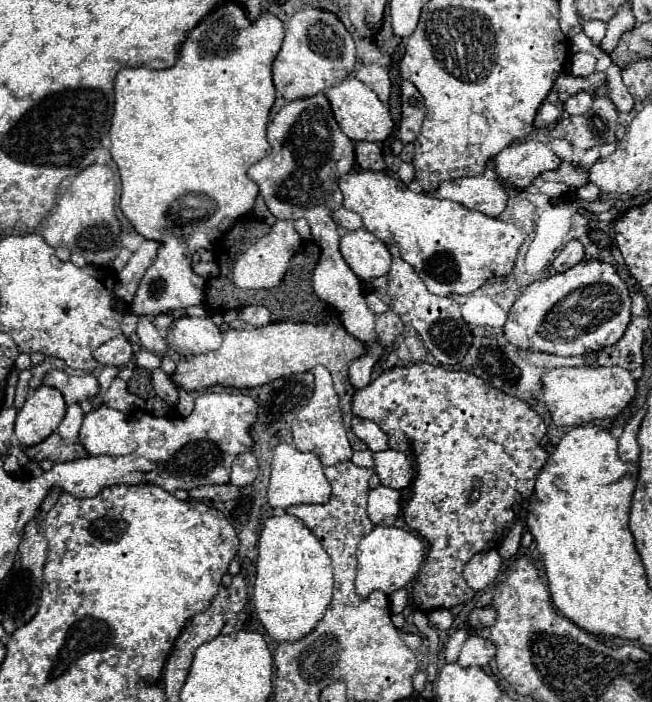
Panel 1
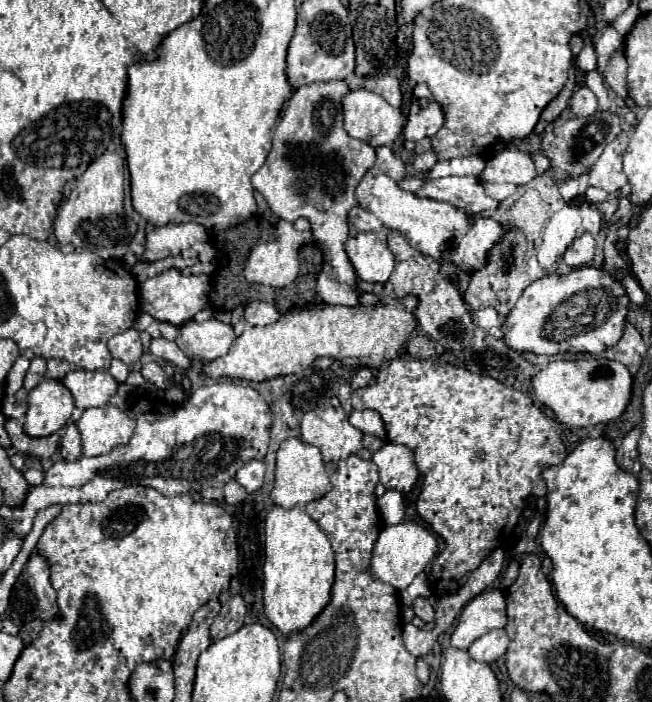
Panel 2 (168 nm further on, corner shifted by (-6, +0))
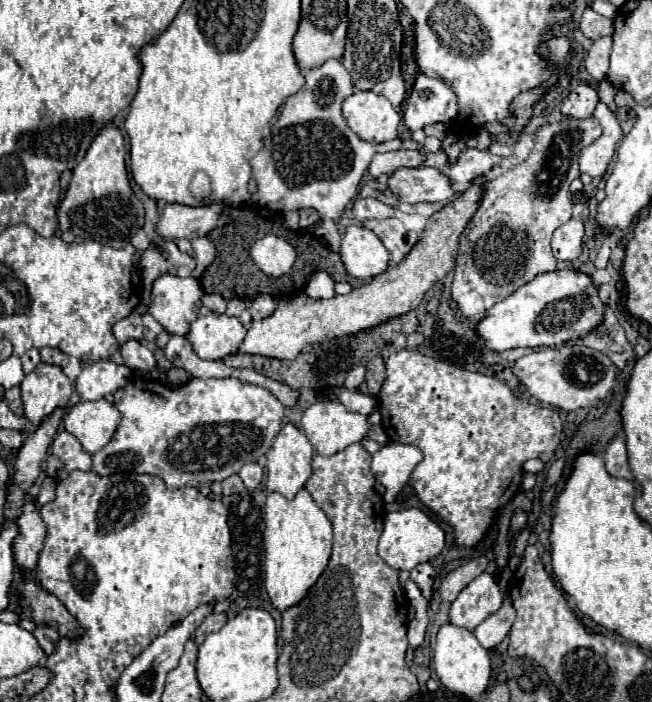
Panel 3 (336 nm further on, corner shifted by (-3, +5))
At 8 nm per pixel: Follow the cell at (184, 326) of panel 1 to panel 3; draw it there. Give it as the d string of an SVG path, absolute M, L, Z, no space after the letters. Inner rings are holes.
M209 313L197 317L185 337L191 341L193 351L201 359L221 361L225 357L237 355L245 333L247 327L237 317L227 317L225 313Z

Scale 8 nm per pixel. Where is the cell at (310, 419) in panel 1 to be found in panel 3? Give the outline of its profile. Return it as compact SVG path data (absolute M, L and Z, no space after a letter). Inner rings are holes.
M331 399L317 401L309 409L305 409L301 425L305 429L305 435L307 435L309 443L313 445L313 449L319 455L335 455L335 453L343 451L345 447L349 447L351 443L361 441L367 435L367 431L369 431L369 423L367 423L365 415L353 413L353 411L345 409L343 403L331 401Z

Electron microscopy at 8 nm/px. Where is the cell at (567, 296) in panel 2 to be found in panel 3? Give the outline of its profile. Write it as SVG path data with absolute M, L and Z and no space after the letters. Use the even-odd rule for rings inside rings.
M583 271L541 273L533 281L519 287L507 299L487 309L477 325L477 335L491 351L507 351L513 347L561 347L567 341L585 337L603 321L603 303L591 277Z

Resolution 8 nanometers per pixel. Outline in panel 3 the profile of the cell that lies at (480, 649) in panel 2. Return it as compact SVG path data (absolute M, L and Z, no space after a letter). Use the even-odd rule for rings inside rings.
M505 595L503 599L503 605L499 611L495 611L493 615L489 615L489 619L485 619L481 625L475 627L475 637L479 639L479 643L485 647L485 649L493 649L497 647L505 635L509 633L513 621L515 621L515 607L509 599L509 595Z

